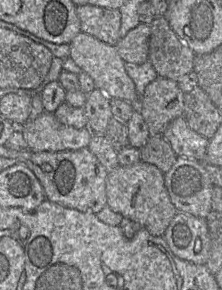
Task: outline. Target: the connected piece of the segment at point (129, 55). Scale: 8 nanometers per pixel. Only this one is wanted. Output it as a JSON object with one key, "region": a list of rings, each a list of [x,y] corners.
{"region":[[[140,22],[116,44],[124,62],[143,64],[149,59],[150,24]]]}

